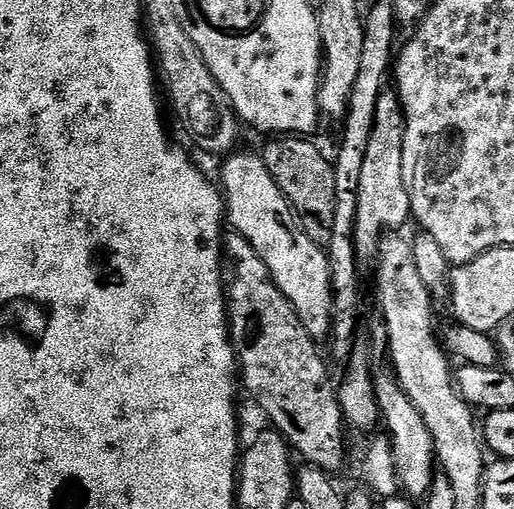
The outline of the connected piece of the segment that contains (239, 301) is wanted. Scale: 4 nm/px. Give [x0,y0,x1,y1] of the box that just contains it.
[223,231,347,474]

